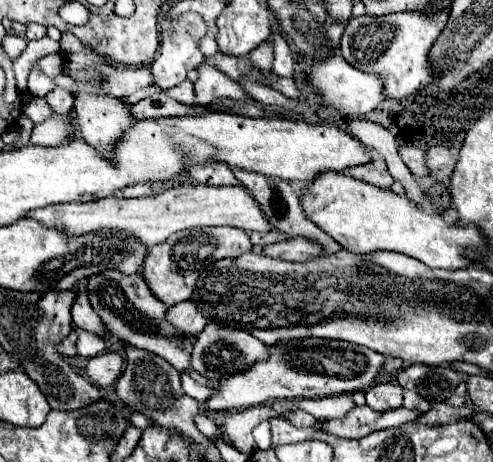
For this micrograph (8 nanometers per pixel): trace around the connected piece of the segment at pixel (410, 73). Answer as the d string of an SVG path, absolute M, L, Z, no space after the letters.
M396 12L388 16L358 16L350 18L342 36L342 56L364 72L374 72L384 78L384 94L388 98L406 98L430 84L438 74L430 64L430 50L448 22L448 12Z

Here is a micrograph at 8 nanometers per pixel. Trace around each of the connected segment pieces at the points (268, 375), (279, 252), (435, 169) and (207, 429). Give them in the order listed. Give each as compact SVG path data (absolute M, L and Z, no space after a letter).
M286 340L270 348L270 358L256 362L250 370L234 374L220 382L218 390L204 406L208 410L246 410L276 398L318 398L334 394L352 394L374 384L386 356L340 340Z
M296 236L296 238L290 238L290 240L284 240L284 242L278 242L278 244L270 244L270 246L264 246L264 254L272 256L272 258L284 258L284 260L290 260L290 262L302 262L302 260L308 260L308 258L314 258L318 254L322 254L324 248L304 236Z
M436 144L426 150L426 166L430 168L432 180L438 180L438 182L448 180L456 162L458 162L458 150L454 148Z
M204 414L196 416L196 426L200 428L200 432L202 432L206 438L210 438L210 440L218 440L218 438L220 438L220 428L218 428L210 418L206 418Z

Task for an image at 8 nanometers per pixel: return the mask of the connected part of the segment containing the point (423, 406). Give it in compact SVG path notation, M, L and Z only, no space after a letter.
M404 390L404 406L406 408L416 408L420 412L428 412L430 410L428 400L424 400L418 392L412 392L412 390Z

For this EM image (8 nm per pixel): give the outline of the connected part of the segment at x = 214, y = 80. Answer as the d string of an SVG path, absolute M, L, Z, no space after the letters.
M212 64L198 66L198 80L194 82L196 90L196 104L208 106L216 98L236 98L236 100L250 100L250 96L240 88L238 82L222 74Z

